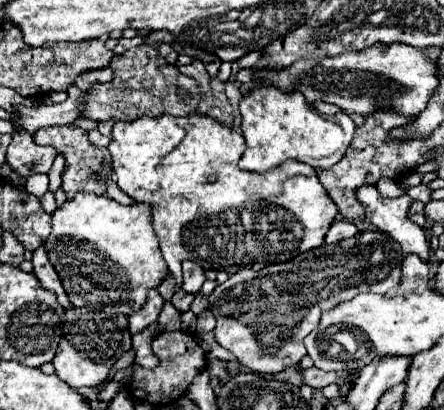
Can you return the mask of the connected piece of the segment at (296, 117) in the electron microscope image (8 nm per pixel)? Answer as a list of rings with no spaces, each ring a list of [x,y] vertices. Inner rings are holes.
[[[272,86],[250,90],[240,100],[240,114],[246,152],[238,166],[252,172],[268,172],[286,160],[300,160],[314,168],[330,168],[346,154],[354,136],[354,122],[350,116],[344,114],[344,126],[340,126],[338,120],[332,122],[316,108],[308,106],[302,94],[280,94],[280,90]]]

